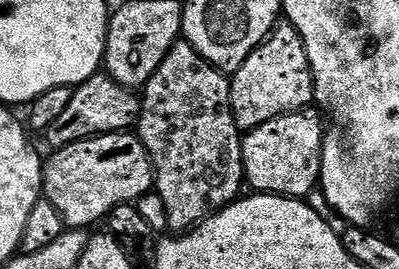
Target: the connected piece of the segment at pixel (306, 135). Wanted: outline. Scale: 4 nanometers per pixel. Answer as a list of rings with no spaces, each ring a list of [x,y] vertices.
[[[302,110],[248,129],[241,141],[248,187],[253,187],[250,189],[257,194],[294,198],[305,198],[316,189],[321,179],[321,146],[326,133],[326,129],[321,128],[321,120],[320,111]]]

